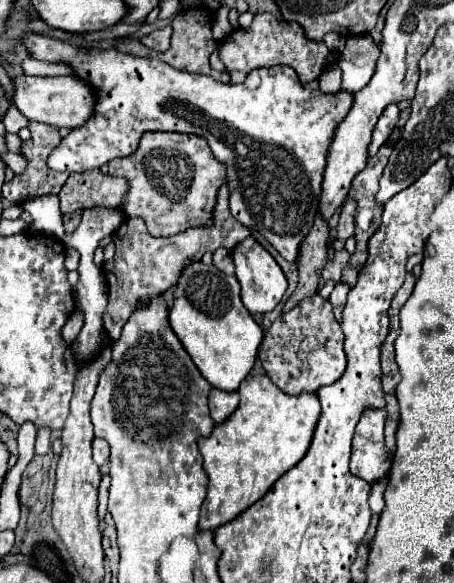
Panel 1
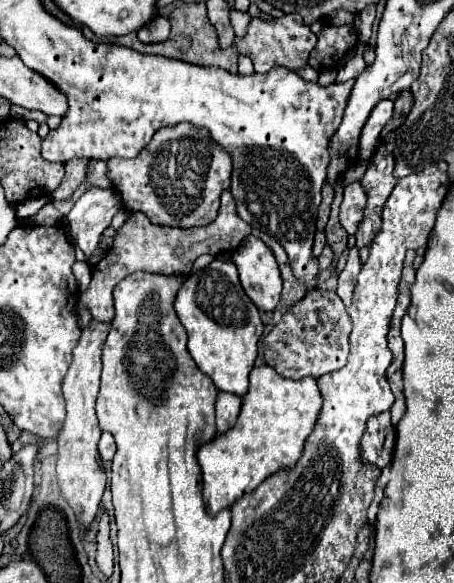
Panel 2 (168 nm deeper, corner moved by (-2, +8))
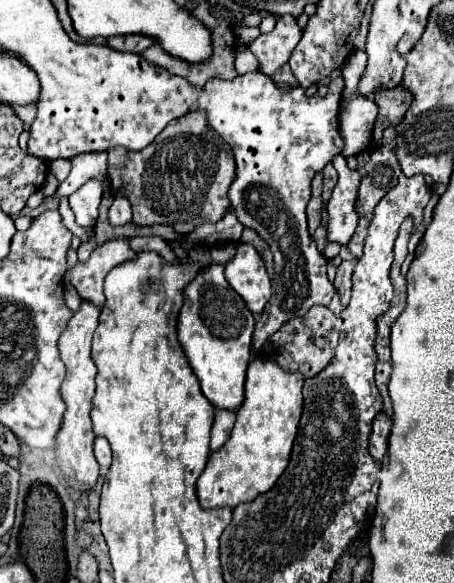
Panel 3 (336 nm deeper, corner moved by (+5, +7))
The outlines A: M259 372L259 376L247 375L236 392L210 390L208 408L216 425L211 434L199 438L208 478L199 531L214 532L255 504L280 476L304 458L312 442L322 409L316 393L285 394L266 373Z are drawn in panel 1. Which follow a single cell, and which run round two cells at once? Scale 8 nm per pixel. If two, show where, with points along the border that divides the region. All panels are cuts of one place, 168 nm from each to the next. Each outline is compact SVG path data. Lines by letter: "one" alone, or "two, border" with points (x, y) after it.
A: two, border (238, 391), (239, 399), (236, 407), (225, 421), (216, 425)

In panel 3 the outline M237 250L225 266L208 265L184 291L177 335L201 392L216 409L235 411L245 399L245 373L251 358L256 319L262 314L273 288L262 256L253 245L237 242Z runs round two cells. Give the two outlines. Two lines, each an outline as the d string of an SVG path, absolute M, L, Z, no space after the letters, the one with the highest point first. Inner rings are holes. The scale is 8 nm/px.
M236 244L234 258L225 265L225 278L257 319L272 296L271 278L253 245Z
M208 265L184 291L177 335L201 392L216 409L235 411L245 399L245 373L251 358L256 318L225 278L225 266Z

